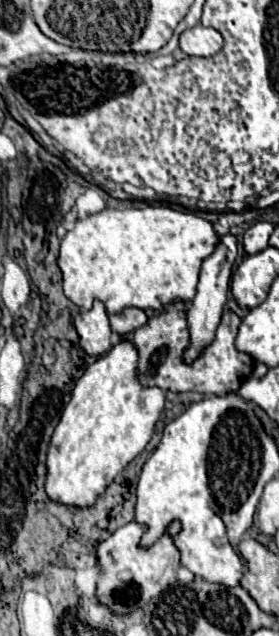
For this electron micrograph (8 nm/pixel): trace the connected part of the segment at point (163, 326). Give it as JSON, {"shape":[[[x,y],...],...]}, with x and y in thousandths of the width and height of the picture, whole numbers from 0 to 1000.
{"shape":[[[624,476],[566,498],[545,498],[509,517],[480,520],[473,539],[495,552],[495,599],[509,608],[573,608],[588,615],[710,615],[724,621],[810,621],[846,615],[867,599],[889,596],[910,577],[910,564],[882,555],[839,549],[839,530],[853,524],[860,502],[810,489],[781,511],[767,539],[731,549],[724,561],[695,568],[695,574],[667,574],[652,568],[652,549],[667,549],[674,517],[667,517],[667,480]]]}

